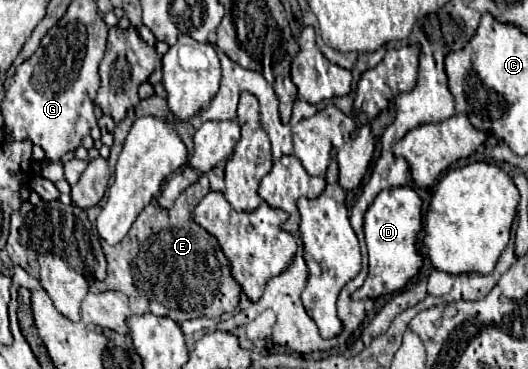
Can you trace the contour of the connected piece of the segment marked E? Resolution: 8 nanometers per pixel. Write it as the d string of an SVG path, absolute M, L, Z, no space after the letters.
M202 175L180 193L170 209L162 209L156 199L152 200L118 245L102 243L108 261L108 277L102 283L94 283L90 291L120 291L128 295L134 315L154 313L158 317L170 317L176 323L200 315L216 319L224 313L232 313L238 307L242 289L234 281L230 263L216 237L192 219L192 209L208 191L208 177Z

